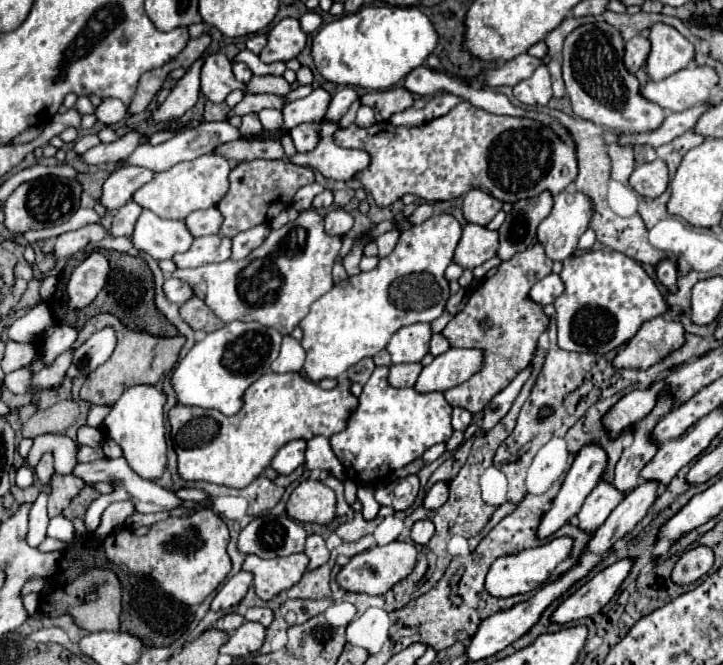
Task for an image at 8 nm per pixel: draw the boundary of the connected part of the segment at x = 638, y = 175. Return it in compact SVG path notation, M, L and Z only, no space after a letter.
M656 159L652 163L644 163L644 165L636 167L634 173L630 175L630 185L638 195L642 195L646 199L660 197L668 187L666 163Z

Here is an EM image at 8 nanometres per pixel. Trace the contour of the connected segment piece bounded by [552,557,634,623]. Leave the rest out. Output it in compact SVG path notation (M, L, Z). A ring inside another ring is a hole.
M626 557L606 567L604 571L596 573L588 583L584 583L576 593L566 597L558 605L558 609L552 613L552 621L568 623L568 621L576 621L598 613L616 595L618 587L630 573L632 565L634 565L634 559Z

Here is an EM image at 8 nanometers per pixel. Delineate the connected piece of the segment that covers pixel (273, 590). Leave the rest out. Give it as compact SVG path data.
M304 553L276 557L276 559L260 559L256 555L248 555L242 569L254 575L256 595L264 601L270 601L280 591L294 587L302 575L306 573L308 557Z

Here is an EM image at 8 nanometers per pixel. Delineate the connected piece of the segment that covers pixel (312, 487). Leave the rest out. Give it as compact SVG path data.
M306 479L292 491L286 511L296 521L326 525L336 517L336 495L322 481Z

